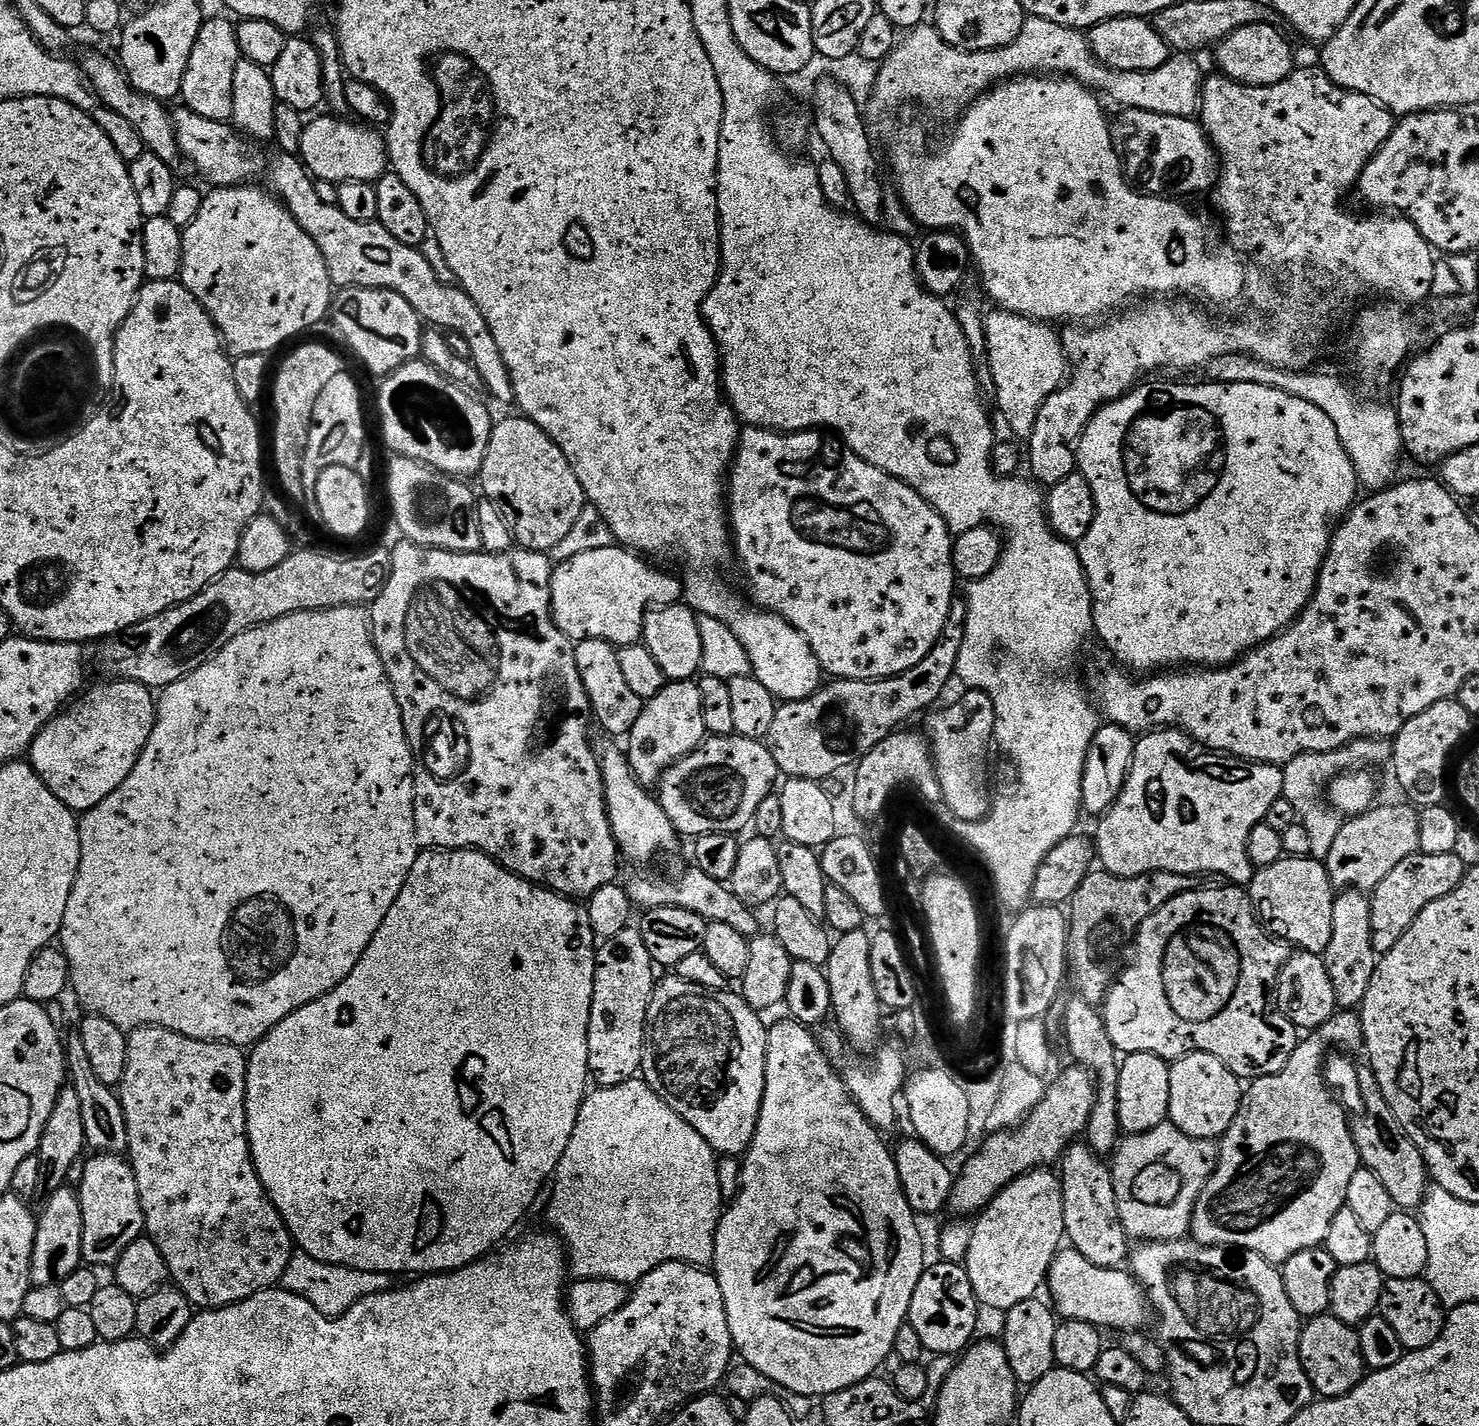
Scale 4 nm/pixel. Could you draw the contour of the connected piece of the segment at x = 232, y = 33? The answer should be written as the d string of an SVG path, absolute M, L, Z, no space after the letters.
M216 16L205 19L198 30L198 38L194 42L194 50L190 54L190 62L186 66L184 81L180 87L183 103L194 114L202 114L202 118L231 121L234 110L234 70L240 61L240 47L236 37L236 24L231 19L223 20Z

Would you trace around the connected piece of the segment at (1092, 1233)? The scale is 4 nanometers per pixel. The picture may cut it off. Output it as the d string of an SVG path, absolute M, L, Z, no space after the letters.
M1073 1142L1058 1161L1058 1175L1064 1186L1067 1243L1076 1248L1086 1262L1094 1262L1094 1266L1121 1267L1129 1259L1130 1241L1122 1226L1122 1218L1118 1218L1118 1198L1114 1194L1111 1167L1087 1143Z

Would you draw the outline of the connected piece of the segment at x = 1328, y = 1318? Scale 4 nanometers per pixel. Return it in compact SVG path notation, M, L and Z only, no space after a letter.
M1331 1314L1313 1316L1301 1327L1300 1361L1306 1378L1310 1378L1313 1393L1320 1398L1350 1394L1366 1375L1359 1331Z

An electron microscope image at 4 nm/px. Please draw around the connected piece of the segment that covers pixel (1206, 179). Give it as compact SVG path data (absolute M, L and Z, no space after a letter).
M1128 110L1123 113L1124 120L1132 127L1128 141L1122 144L1122 163L1125 173L1133 181L1140 180L1139 187L1148 194L1160 194L1165 190L1164 183L1172 172L1172 188L1177 197L1184 198L1187 192L1204 192L1213 189L1220 180L1220 154L1212 140L1204 133L1199 119L1190 116L1171 116L1170 114L1154 114L1142 110Z

